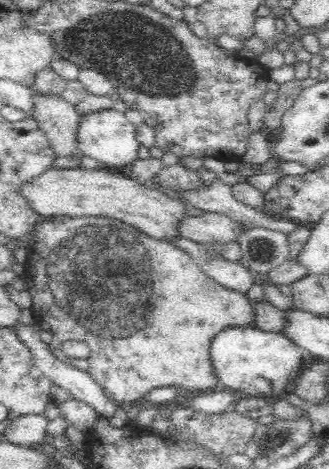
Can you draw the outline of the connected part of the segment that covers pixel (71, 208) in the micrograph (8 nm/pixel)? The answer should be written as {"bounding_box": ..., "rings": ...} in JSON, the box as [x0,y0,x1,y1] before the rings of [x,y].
{"bounding_box":[21,167,192,241],"rings":[[[106,167],[53,168],[36,176],[33,182],[23,184],[21,195],[42,219],[56,216],[110,216],[132,224],[157,240],[172,241],[181,237],[178,229],[180,222],[192,216],[181,198],[157,188],[147,188],[137,179]]]}

